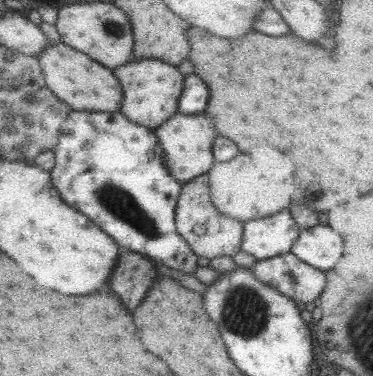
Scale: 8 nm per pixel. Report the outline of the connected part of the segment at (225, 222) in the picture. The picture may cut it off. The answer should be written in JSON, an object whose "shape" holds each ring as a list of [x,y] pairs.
{"shape":[[[207,173],[181,183],[180,195],[175,206],[175,229],[196,256],[209,259],[217,256],[232,257],[240,250],[243,223],[220,214],[216,207],[212,206],[207,184]]]}

